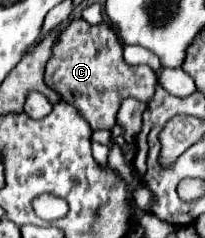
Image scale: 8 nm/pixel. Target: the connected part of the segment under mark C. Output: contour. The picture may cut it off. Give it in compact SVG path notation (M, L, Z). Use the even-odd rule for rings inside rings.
M85 19L73 21L61 31L53 57L45 69L45 83L67 101L73 103L79 113L89 121L91 129L113 129L115 115L125 97L141 97L149 103L157 89L157 75L147 65L131 67L123 61L123 45L115 31L107 25L89 25Z

